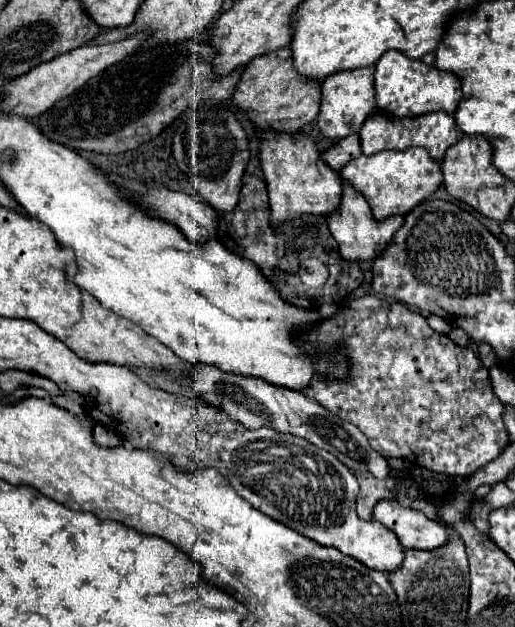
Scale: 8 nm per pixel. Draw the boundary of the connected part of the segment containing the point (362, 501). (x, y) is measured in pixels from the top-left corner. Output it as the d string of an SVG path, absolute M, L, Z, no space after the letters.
M368 470L354 472L354 476L360 482L360 494L356 498L358 518L372 520L372 510L374 510L374 506L380 500L384 500L384 498L398 498L398 490L394 490L396 488L396 478L398 478L396 470L392 470L392 478L388 478L388 480L378 480Z

